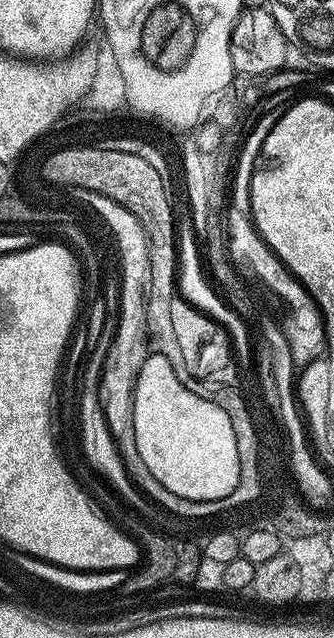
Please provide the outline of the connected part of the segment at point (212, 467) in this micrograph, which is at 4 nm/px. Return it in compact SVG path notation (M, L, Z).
M152 359L152 363L144 363L142 367L144 372L140 375L139 390L135 395L134 422L139 435L140 451L147 459L148 466L155 471L157 479L163 479L163 483L167 483L180 495L192 498L211 498L232 490L237 473L236 449L226 411L203 394L188 395L188 391L176 383L176 375L172 375L172 367L168 367L164 359Z

